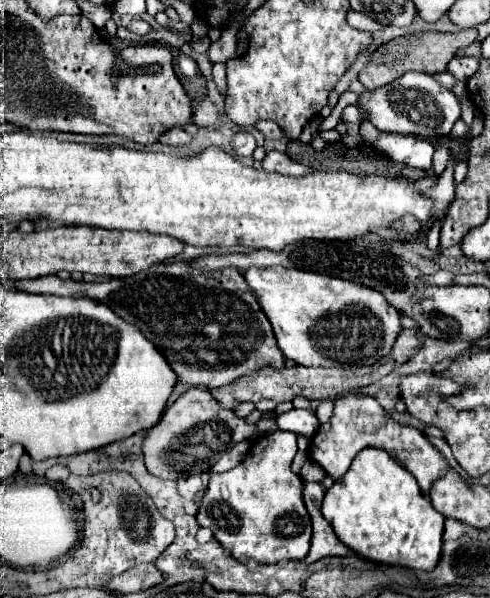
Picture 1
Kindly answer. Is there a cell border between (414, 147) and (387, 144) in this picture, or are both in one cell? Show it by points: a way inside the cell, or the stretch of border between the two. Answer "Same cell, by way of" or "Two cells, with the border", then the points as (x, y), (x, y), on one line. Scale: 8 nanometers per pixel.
Same cell, by way of (400, 148)

